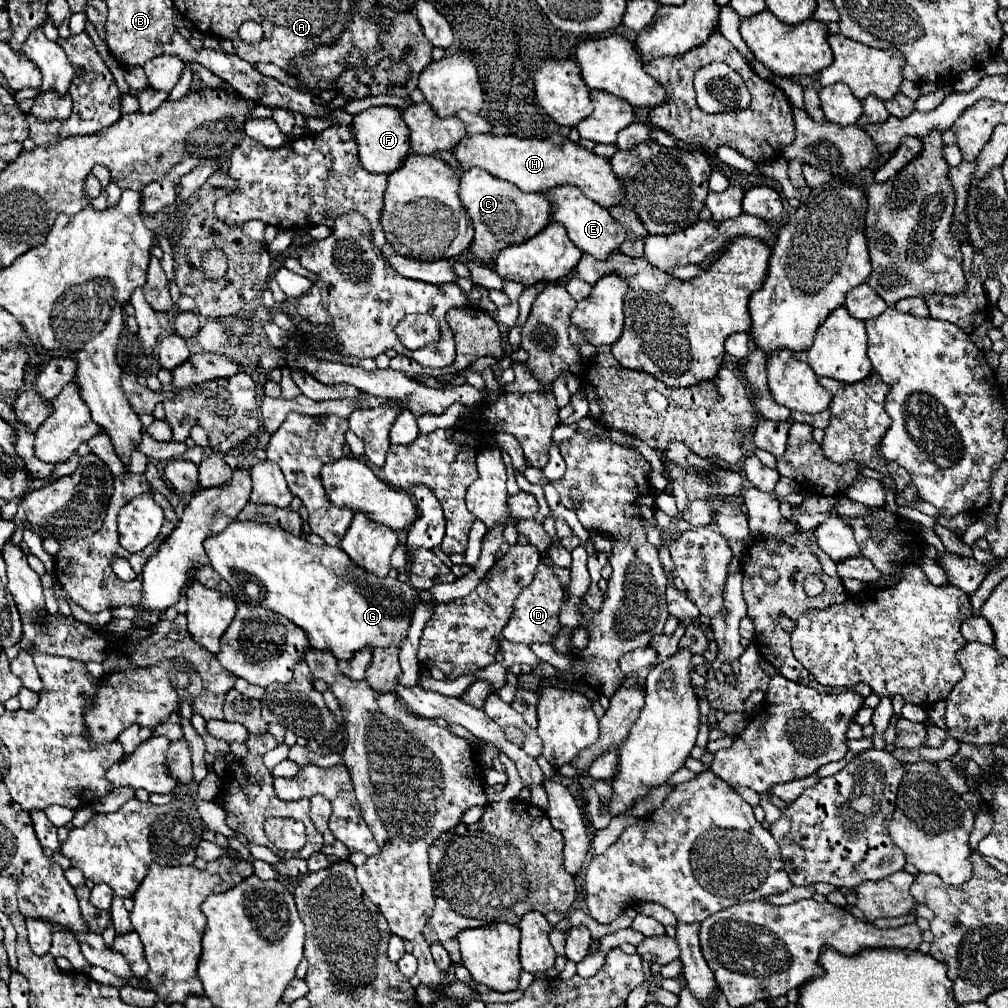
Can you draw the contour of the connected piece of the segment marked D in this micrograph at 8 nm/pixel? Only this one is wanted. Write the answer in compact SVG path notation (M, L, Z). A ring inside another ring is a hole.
M539 565L535 579L529 587L525 587L517 601L509 623L503 627L503 637L515 643L551 643L555 631L559 631L559 609L563 603L563 587L557 581L555 573L547 565Z

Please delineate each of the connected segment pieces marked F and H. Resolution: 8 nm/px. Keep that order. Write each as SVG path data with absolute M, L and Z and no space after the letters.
M369 107L353 117L351 129L359 149L359 161L369 173L391 173L409 155L409 129L395 107Z
M467 135L463 141L459 141L459 145L455 145L455 149L451 149L451 153L459 161L461 169L467 171L469 167L481 167L493 177L517 185L523 193L543 193L551 187L569 183L579 187L589 199L597 201L603 207L619 205L625 199L623 185L611 171L609 159L583 149L577 143L571 143L563 135L551 135L549 141L519 139L513 135Z

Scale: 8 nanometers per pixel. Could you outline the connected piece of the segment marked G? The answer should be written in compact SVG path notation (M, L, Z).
M233 521L223 533L205 539L205 551L211 567L231 585L237 601L253 607L267 607L287 617L301 629L305 629L311 647L335 653L337 659L349 659L355 651L367 647L401 647L409 619L415 607L415 591L409 583L401 583L395 577L379 579L361 567L357 567L343 549L329 545L311 545L293 533L287 533L279 525L267 525L257 521Z

